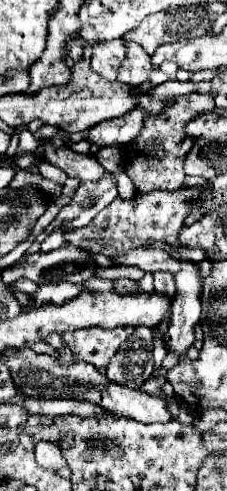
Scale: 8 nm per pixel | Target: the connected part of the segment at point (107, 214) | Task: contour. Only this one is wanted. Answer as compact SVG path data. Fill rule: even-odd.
M181 188L177 192L167 190L153 190L149 194L137 194L133 200L125 202L121 198L113 200L105 210L101 210L89 226L69 230L65 240L89 252L101 252L105 256L123 254L127 250L135 250L143 246L147 240L163 240L171 246L179 248L177 234L183 228L185 218L189 216L193 204L201 198L199 188Z

